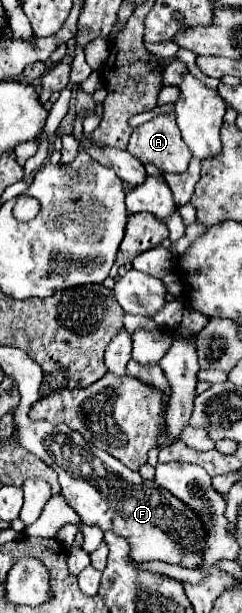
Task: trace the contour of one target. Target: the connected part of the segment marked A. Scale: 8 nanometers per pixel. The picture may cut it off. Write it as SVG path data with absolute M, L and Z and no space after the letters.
M160 113L136 127L130 135L128 151L142 163L154 163L164 173L186 171L192 157L180 137L174 113Z

